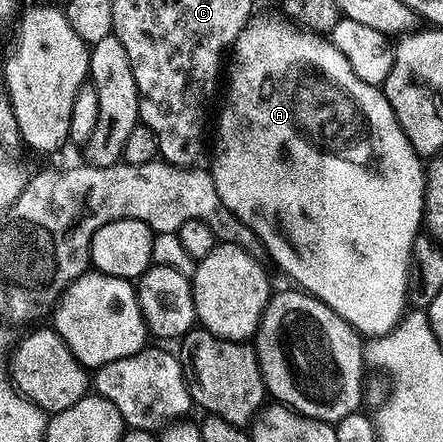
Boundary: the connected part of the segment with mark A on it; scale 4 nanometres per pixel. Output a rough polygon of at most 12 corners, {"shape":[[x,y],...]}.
{"shape":[[251,21],[220,200],[367,339],[408,310],[425,165],[318,32]]}

